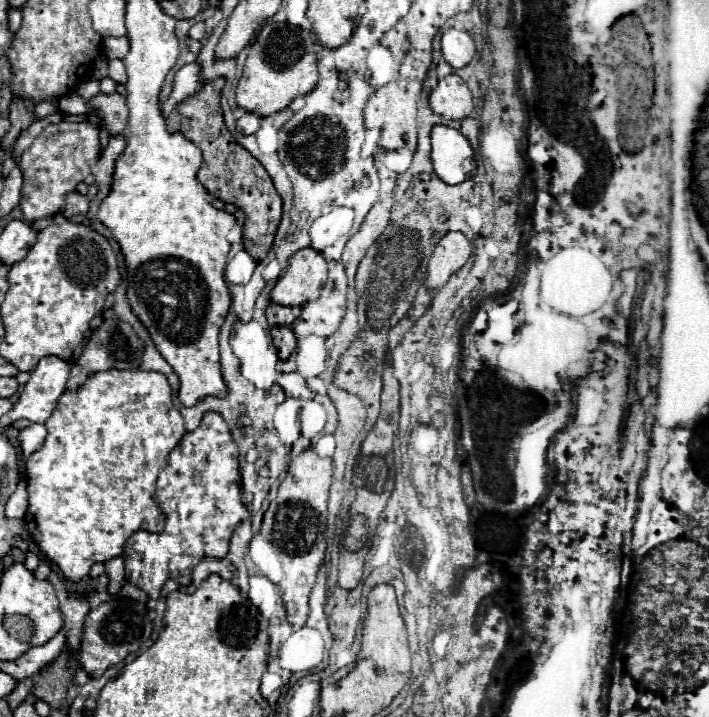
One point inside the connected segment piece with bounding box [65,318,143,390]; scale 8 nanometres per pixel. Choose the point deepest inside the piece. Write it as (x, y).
(114, 345)

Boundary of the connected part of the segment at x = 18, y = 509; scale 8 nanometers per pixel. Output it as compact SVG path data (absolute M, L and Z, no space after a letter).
M21 480L17 484L17 490L7 500L5 516L7 518L23 518L25 512L27 512L27 484L25 484L25 480Z

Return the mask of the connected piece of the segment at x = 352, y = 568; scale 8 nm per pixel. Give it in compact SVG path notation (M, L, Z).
M355 554L351 558L341 556L341 560L339 560L339 586L345 590L355 588L357 582L361 580L361 566L363 566L363 558L357 558Z

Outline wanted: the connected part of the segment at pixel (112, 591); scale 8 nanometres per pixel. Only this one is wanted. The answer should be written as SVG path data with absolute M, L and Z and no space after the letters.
M115 556L111 560L105 562L105 568L107 568L107 576L109 576L109 583L107 592L111 596L117 596L123 582L125 582L125 566L123 566L123 558L121 556Z

